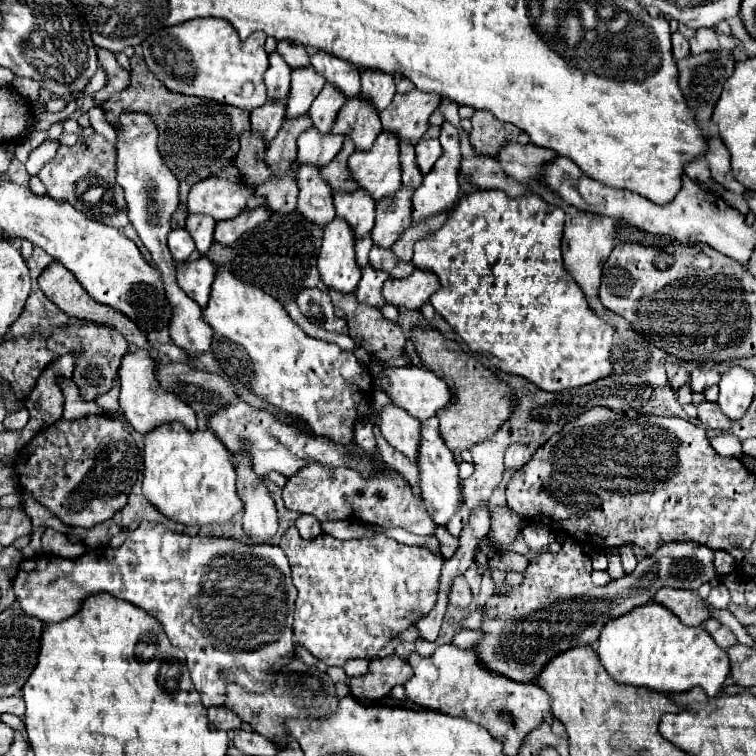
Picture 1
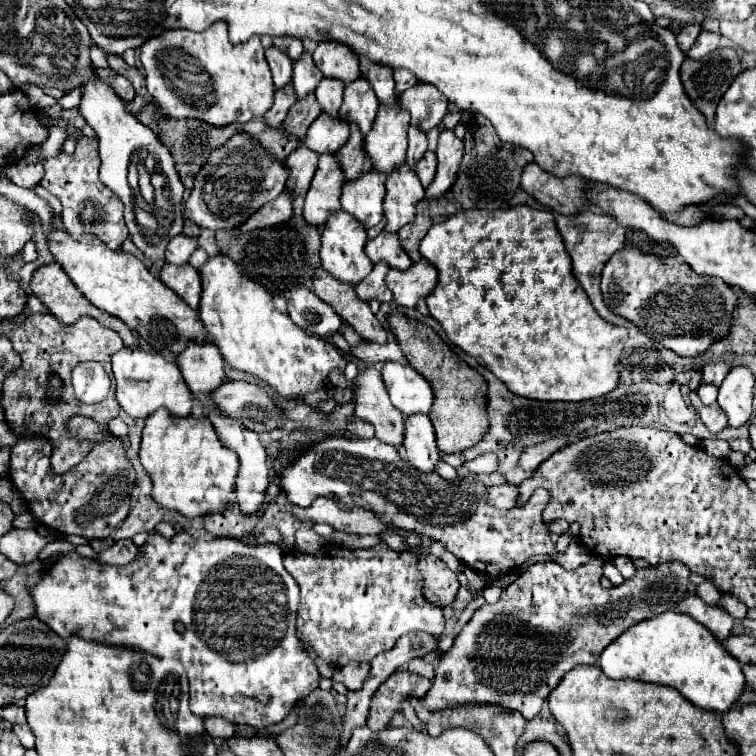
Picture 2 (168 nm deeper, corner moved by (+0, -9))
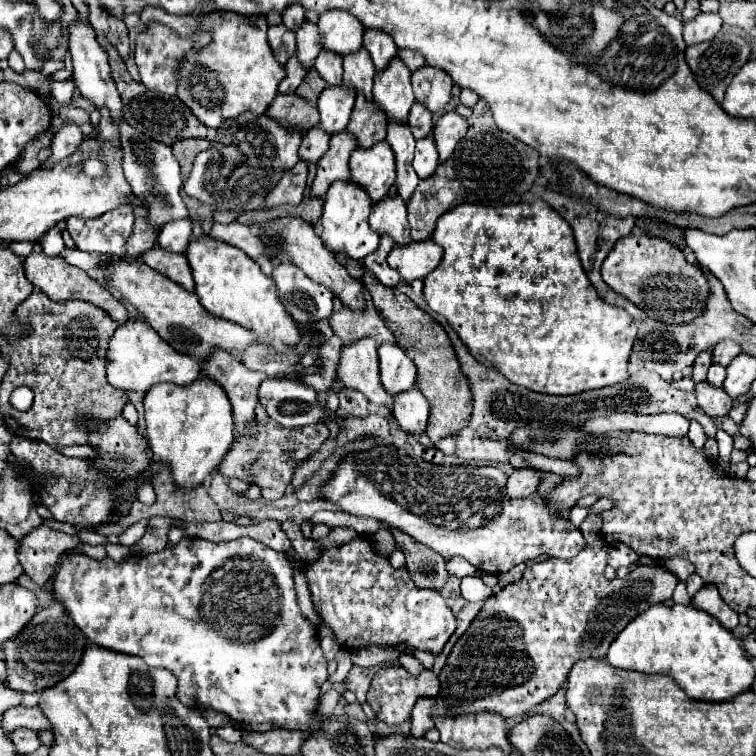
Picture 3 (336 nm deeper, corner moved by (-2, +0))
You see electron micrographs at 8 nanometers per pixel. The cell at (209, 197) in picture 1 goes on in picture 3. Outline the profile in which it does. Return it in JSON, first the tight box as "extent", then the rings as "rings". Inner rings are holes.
{"extent":[184,114,302,224],"rings":[[[242,114],[228,120],[216,136],[218,140],[194,160],[192,174],[184,182],[184,192],[208,206],[212,206],[214,222],[230,224],[240,214],[262,206],[266,194],[280,182],[282,174],[300,160],[298,146],[302,134],[298,130],[282,128],[268,116]]]}

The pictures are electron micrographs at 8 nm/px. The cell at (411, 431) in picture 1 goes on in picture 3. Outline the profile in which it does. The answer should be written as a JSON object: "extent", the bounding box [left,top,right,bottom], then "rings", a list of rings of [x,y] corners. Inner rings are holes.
{"extent":[338,338,392,412],"rings":[[[372,338],[358,340],[342,348],[338,378],[346,388],[362,392],[372,404],[392,412],[392,396],[380,384],[380,362],[376,360],[378,344]]]}

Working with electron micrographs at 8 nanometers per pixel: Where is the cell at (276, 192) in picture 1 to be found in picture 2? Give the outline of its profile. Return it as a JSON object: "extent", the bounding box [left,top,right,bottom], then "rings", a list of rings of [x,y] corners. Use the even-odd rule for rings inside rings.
{"extent":[286,145,320,197],"rings":[[[300,145],[294,153],[290,153],[290,157],[286,157],[286,167],[290,171],[286,189],[294,193],[294,197],[306,193],[306,189],[310,187],[310,181],[318,167],[318,157],[320,155],[306,145]]]}

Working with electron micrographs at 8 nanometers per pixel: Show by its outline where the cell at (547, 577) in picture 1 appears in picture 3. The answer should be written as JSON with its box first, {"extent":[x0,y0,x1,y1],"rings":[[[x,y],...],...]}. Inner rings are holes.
{"extent":[410,542,678,736],"rings":[[[594,542],[594,544],[588,544],[576,558],[570,558],[570,560],[548,558],[544,562],[536,562],[536,564],[532,564],[532,566],[526,568],[524,576],[518,582],[502,588],[498,594],[492,594],[484,602],[482,610],[478,612],[478,616],[474,618],[474,622],[470,624],[470,628],[458,638],[458,642],[454,644],[454,648],[452,648],[452,652],[450,652],[450,656],[446,660],[446,666],[440,670],[440,674],[438,674],[440,676],[440,692],[438,692],[438,696],[434,696],[434,698],[420,698],[416,702],[416,706],[412,710],[412,732],[410,734],[412,736],[424,736],[426,730],[430,730],[434,726],[434,722],[432,722],[430,716],[458,716],[458,714],[476,714],[476,712],[486,712],[488,710],[488,712],[502,714],[506,718],[524,718],[536,704],[548,700],[548,696],[554,696],[558,692],[558,688],[564,684],[564,680],[566,680],[566,676],[568,676],[568,672],[570,672],[570,668],[572,668],[574,662],[586,660],[586,658],[604,658],[606,652],[608,652],[610,642],[624,630],[624,626],[630,620],[636,618],[636,614],[646,612],[650,608],[650,604],[660,604],[664,600],[672,598],[672,592],[674,592],[674,588],[678,584],[678,576],[672,574],[668,568],[658,566],[658,564],[650,564],[650,566],[638,564],[624,580],[608,580],[604,576],[604,570],[607,566],[607,550],[608,546],[606,544],[602,545],[600,542]]]}

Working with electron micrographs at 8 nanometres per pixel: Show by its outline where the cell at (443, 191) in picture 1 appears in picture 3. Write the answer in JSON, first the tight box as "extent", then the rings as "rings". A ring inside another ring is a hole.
{"extent":[434,112,468,164],"rings":[[[446,112],[434,126],[434,142],[440,154],[440,164],[448,160],[448,156],[454,152],[456,144],[464,138],[468,128],[468,122],[458,116],[456,112]]]}

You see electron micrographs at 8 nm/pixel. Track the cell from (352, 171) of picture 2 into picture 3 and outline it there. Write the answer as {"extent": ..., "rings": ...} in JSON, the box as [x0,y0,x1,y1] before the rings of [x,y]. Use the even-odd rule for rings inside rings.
{"extent":[346,94,386,148],"rings":[[[358,94],[350,124],[346,128],[350,134],[354,134],[358,148],[372,148],[374,144],[384,140],[386,124],[386,116],[376,108],[376,104]]]}

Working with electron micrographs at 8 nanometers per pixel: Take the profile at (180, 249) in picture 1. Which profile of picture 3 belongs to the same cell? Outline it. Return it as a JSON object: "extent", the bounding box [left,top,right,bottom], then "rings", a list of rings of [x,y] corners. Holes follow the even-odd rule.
{"extent":[158,218,192,254],"rings":[[[190,218],[174,220],[174,222],[168,222],[158,232],[158,244],[164,250],[168,250],[168,252],[184,254],[188,244],[190,244],[190,236],[192,236],[192,222],[190,222]]]}

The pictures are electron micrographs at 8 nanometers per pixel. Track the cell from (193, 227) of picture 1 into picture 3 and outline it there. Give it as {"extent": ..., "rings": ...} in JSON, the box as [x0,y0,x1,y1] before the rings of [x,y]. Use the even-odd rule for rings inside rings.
{"extent":[210,222,274,276],"rings":[[[232,222],[232,224],[226,224],[226,226],[224,224],[214,224],[212,230],[210,230],[210,236],[220,240],[220,242],[226,242],[226,244],[232,244],[232,246],[240,248],[242,252],[246,252],[250,258],[254,258],[260,264],[260,268],[266,276],[272,274],[274,266],[272,266],[270,258],[266,256],[260,238],[248,226],[242,226],[238,222]]]}

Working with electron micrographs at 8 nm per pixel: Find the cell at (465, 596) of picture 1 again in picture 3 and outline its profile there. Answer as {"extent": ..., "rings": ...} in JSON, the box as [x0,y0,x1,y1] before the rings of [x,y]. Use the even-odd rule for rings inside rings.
{"extent":[392,528,450,588],"rings":[[[392,528],[396,546],[404,550],[406,554],[406,568],[412,574],[412,580],[416,582],[416,586],[420,588],[442,588],[450,574],[446,570],[446,560],[430,550],[426,544],[412,540],[412,536],[408,536],[406,532],[400,532],[398,528]]]}

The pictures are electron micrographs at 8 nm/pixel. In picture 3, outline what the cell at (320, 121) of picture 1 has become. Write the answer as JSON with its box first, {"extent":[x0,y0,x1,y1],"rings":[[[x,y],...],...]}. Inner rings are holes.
{"extent":[314,50,342,86],"rings":[[[322,50],[314,62],[314,68],[320,72],[320,76],[326,80],[328,86],[342,84],[342,58],[336,56],[334,52]]]}

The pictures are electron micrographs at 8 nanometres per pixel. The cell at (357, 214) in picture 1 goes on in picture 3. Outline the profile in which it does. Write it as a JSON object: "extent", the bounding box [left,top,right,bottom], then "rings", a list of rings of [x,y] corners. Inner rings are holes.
{"extent":[350,140,396,204],"rings":[[[386,140],[380,144],[362,150],[356,148],[350,156],[350,180],[364,188],[372,200],[372,204],[380,202],[396,178],[394,152]]]}

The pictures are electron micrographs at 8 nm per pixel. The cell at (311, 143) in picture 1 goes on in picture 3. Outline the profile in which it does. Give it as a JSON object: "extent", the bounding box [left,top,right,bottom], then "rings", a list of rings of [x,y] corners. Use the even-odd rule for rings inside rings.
{"extent":[318,86,354,134],"rings":[[[326,86],[318,100],[318,112],[320,112],[320,126],[328,134],[344,132],[346,124],[350,120],[352,108],[354,108],[354,92],[342,88],[342,86]]]}

